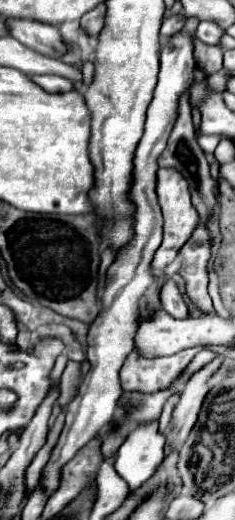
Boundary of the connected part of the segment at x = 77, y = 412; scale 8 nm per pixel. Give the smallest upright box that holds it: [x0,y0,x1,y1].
[41,18,199,498]

